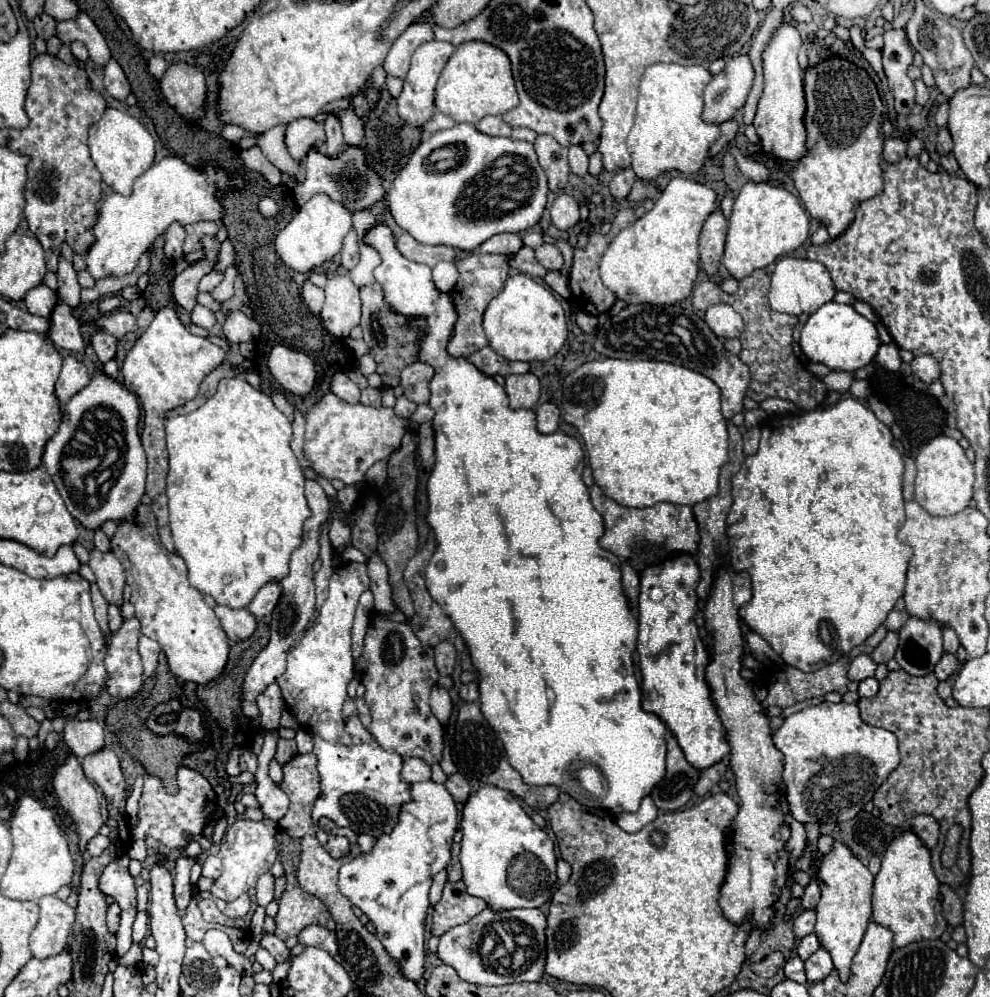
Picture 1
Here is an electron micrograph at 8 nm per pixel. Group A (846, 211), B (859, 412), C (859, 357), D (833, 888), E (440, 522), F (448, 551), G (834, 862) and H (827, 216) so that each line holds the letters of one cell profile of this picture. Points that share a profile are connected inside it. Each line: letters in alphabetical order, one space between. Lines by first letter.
A H
B
C
D G
E F

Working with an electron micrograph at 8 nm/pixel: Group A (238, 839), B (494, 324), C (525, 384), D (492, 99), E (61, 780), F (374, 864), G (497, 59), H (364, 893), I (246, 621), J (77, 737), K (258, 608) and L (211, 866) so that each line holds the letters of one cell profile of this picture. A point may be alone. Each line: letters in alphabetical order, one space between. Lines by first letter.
A
B
C
D G
E
F H
I
J
K
L

